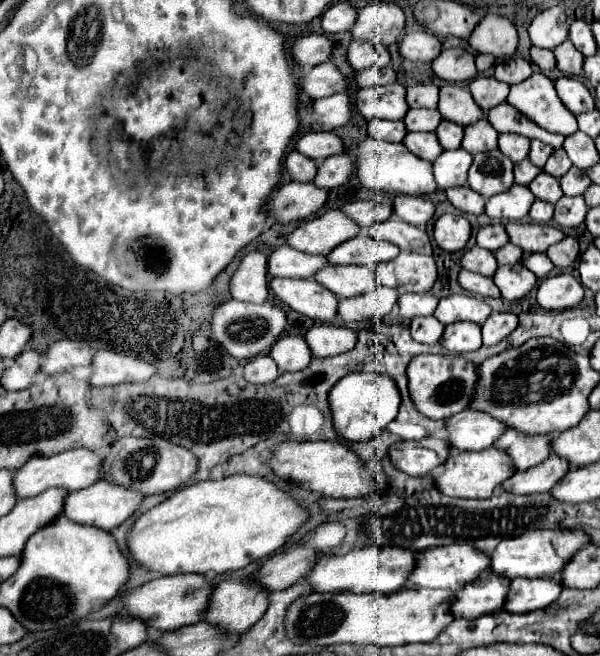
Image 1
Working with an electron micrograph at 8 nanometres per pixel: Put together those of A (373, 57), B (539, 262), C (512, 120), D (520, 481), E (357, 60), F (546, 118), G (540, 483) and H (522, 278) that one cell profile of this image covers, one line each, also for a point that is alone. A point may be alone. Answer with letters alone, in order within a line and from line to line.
A E
B
C
D G
F
H

